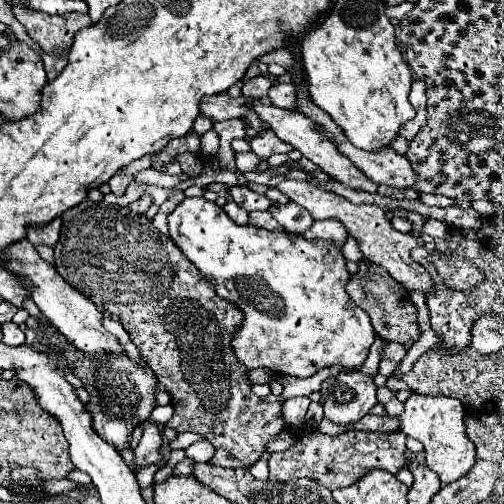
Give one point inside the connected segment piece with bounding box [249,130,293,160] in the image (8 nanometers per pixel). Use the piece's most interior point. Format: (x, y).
(263, 146)

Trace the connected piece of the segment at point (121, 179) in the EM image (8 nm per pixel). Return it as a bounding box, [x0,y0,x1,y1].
[107,174,131,196]

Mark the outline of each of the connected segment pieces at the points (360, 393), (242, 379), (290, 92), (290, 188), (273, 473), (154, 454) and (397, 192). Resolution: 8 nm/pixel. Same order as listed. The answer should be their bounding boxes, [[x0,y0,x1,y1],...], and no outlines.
[[321,370,377,424],[55,200,287,468],[268,83,296,108],[279,180,433,294],[269,430,407,490],[133,422,163,474],[377,184,419,200]]

